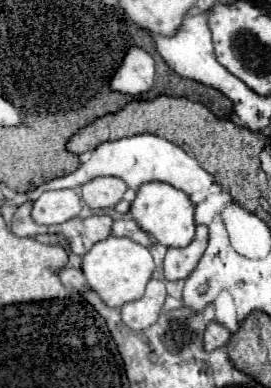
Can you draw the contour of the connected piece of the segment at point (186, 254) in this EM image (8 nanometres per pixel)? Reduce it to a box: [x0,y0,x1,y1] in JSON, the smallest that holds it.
[163,225,207,281]

